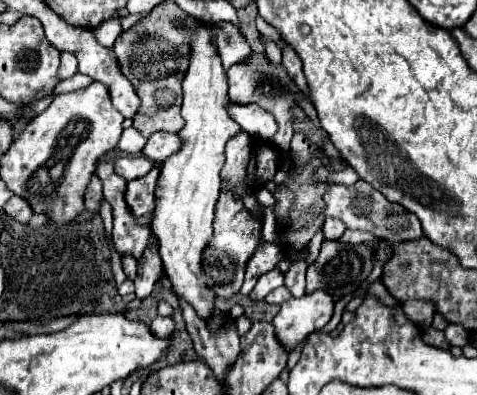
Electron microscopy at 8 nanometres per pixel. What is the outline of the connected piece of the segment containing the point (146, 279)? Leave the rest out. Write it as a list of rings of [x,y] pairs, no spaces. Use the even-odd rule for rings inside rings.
[[[151,233],[151,241],[149,247],[143,251],[141,259],[137,261],[137,277],[135,277],[135,295],[139,299],[145,299],[151,295],[155,283],[159,281],[159,277],[163,275],[163,263],[159,257],[159,245],[155,235]]]

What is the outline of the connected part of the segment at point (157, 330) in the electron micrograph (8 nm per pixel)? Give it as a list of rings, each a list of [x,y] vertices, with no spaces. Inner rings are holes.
[[[155,317],[153,321],[151,321],[151,333],[155,335],[155,337],[159,337],[159,339],[165,339],[165,337],[171,337],[171,333],[173,333],[173,319],[169,319],[169,317]]]

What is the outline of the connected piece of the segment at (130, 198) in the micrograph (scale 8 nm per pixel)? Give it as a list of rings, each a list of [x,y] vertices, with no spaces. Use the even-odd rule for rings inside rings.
[[[159,167],[151,169],[145,177],[133,179],[125,189],[125,203],[135,217],[141,217],[155,209],[155,189],[159,179]]]

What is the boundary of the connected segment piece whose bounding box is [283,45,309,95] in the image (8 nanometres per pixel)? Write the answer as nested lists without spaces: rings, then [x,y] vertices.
[[[287,45],[283,47],[283,67],[287,71],[287,75],[295,81],[295,85],[301,89],[301,93],[309,93],[309,87],[307,87],[307,81],[305,81],[305,75],[301,71],[301,59],[297,57],[297,53]]]

